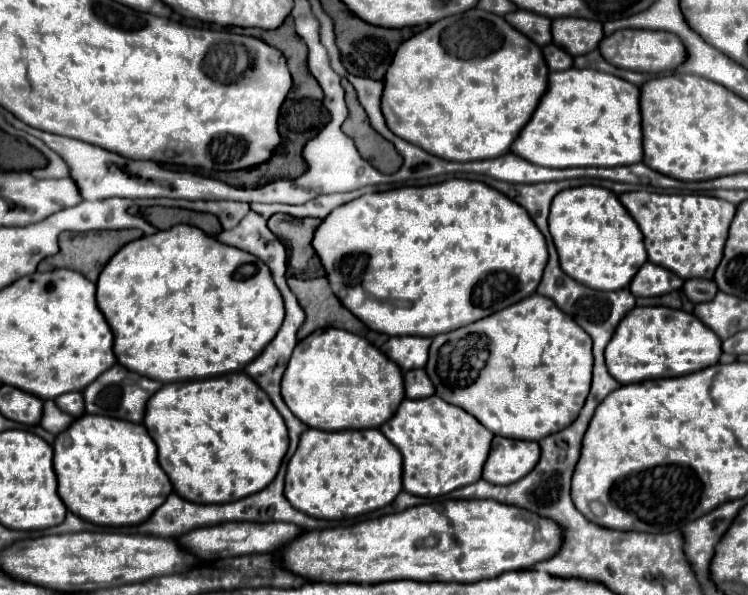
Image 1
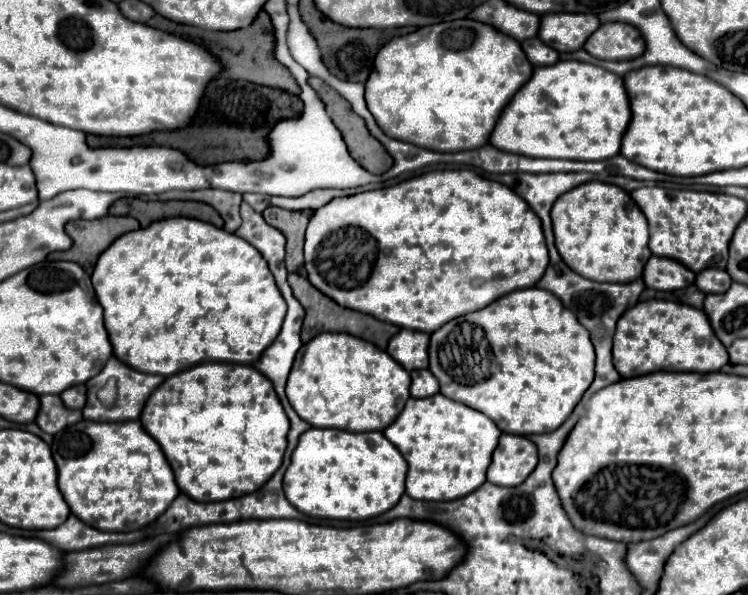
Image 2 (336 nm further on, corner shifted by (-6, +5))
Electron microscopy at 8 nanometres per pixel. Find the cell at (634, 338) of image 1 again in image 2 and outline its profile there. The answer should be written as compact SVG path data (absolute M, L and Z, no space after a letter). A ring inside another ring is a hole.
M640 301L630 307L614 333L614 367L622 377L652 371L720 371L728 363L726 347L716 339L702 309L674 301Z

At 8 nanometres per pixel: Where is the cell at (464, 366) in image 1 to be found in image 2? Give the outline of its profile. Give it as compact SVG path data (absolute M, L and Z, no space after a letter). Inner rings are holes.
M538 287L512 291L510 295L504 295L502 299L496 299L494 303L490 303L488 307L484 307L480 311L474 311L474 313L468 313L464 317L448 321L446 325L442 325L438 331L434 331L430 335L428 355L430 355L430 371L432 371L432 375L436 375L442 395L446 395L446 397L450 397L454 401L460 401L460 403L464 403L464 405L488 415L502 433L514 433L514 435L548 433L548 431L554 431L556 427L560 427L570 417L572 409L576 407L576 403L582 399L584 391L594 381L594 347L592 347L588 331L580 325L576 315L570 309L566 309L560 303L560 299L556 299L556 295L552 295L552 293L544 291L544 289L538 289Z

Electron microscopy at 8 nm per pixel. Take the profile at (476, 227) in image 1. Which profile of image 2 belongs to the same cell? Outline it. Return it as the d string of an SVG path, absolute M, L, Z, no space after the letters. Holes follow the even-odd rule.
M468 169L430 171L420 177L400 181L392 187L364 191L364 193L356 193L356 195L348 195L348 197L338 197L338 199L326 203L312 215L312 219L308 223L304 257L306 257L306 271L308 271L310 283L314 287L318 287L318 291L322 291L330 299L334 299L338 305L368 313L380 321L386 321L386 323L392 323L392 325L398 325L404 329L414 329L414 331L424 331L424 333L432 333L432 331L440 329L444 323L448 323L448 319L456 319L460 315L484 309L492 301L496 301L516 289L534 287L548 267L548 249L546 249L546 241L544 241L544 233L542 233L542 223L536 217L536 213L528 207L528 203L522 197L518 197L510 187L506 187L498 181L484 179L478 173L468 171Z

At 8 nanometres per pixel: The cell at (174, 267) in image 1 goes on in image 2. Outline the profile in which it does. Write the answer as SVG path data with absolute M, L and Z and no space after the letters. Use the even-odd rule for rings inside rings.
M172 217L146 229L118 237L100 257L92 273L96 297L104 309L104 325L114 355L138 371L174 375L206 361L252 365L280 333L286 303L264 257L244 239L210 223Z

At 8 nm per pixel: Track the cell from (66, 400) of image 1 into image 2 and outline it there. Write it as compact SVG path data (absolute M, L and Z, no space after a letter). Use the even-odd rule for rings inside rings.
M84 385L70 387L70 389L62 391L60 397L68 409L82 409L86 405L86 387Z

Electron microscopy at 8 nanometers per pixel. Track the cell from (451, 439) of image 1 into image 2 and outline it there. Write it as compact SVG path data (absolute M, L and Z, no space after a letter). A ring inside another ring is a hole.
M436 393L428 399L408 399L404 411L396 417L392 425L384 429L384 435L398 447L402 457L408 461L408 475L406 475L406 493L412 499L422 501L452 501L460 499L472 491L476 491L486 481L486 469L490 465L492 451L498 443L502 431L480 411L456 403L442 393Z

